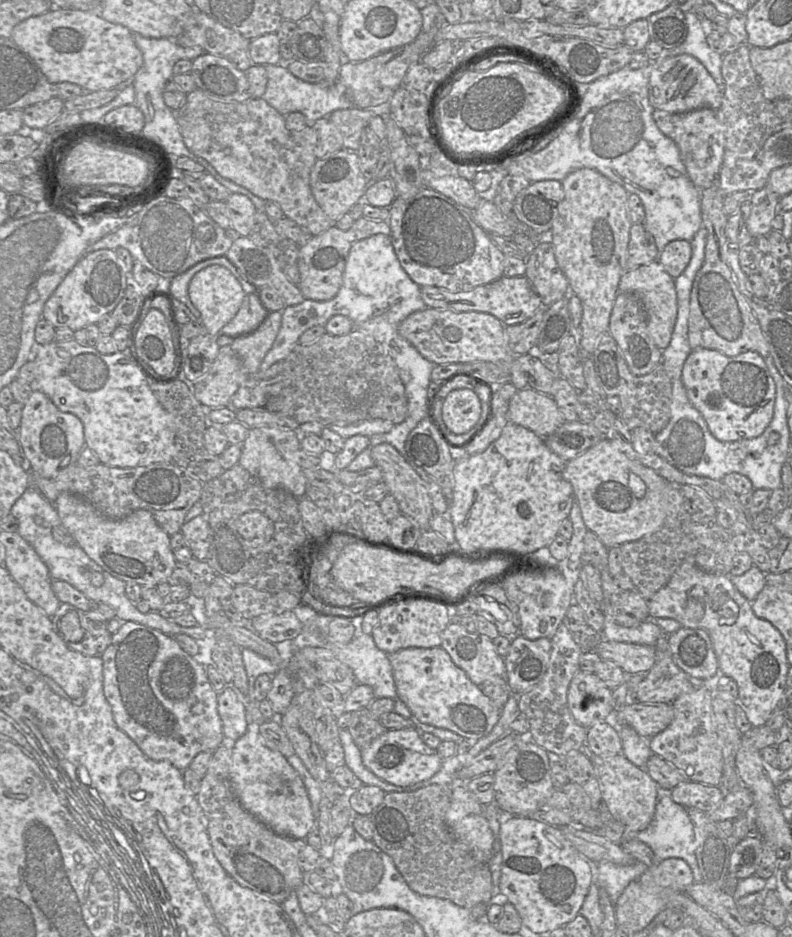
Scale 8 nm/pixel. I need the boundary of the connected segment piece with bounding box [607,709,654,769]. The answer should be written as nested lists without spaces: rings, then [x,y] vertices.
[[[613,710],[607,723],[613,726],[622,740],[622,755],[639,768],[645,769],[649,758],[654,754],[649,745],[649,739],[639,735],[631,726],[617,720],[617,710]]]

